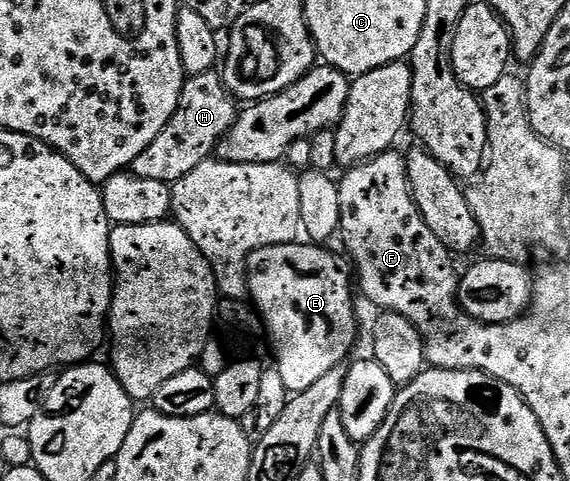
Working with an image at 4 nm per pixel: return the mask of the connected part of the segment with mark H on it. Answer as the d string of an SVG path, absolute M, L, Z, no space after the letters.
M218 70L192 75L184 82L181 97L169 125L157 133L153 145L131 162L130 174L149 177L149 181L161 181L172 185L185 177L206 159L216 154L219 143L229 133L237 118L237 100L227 89Z

